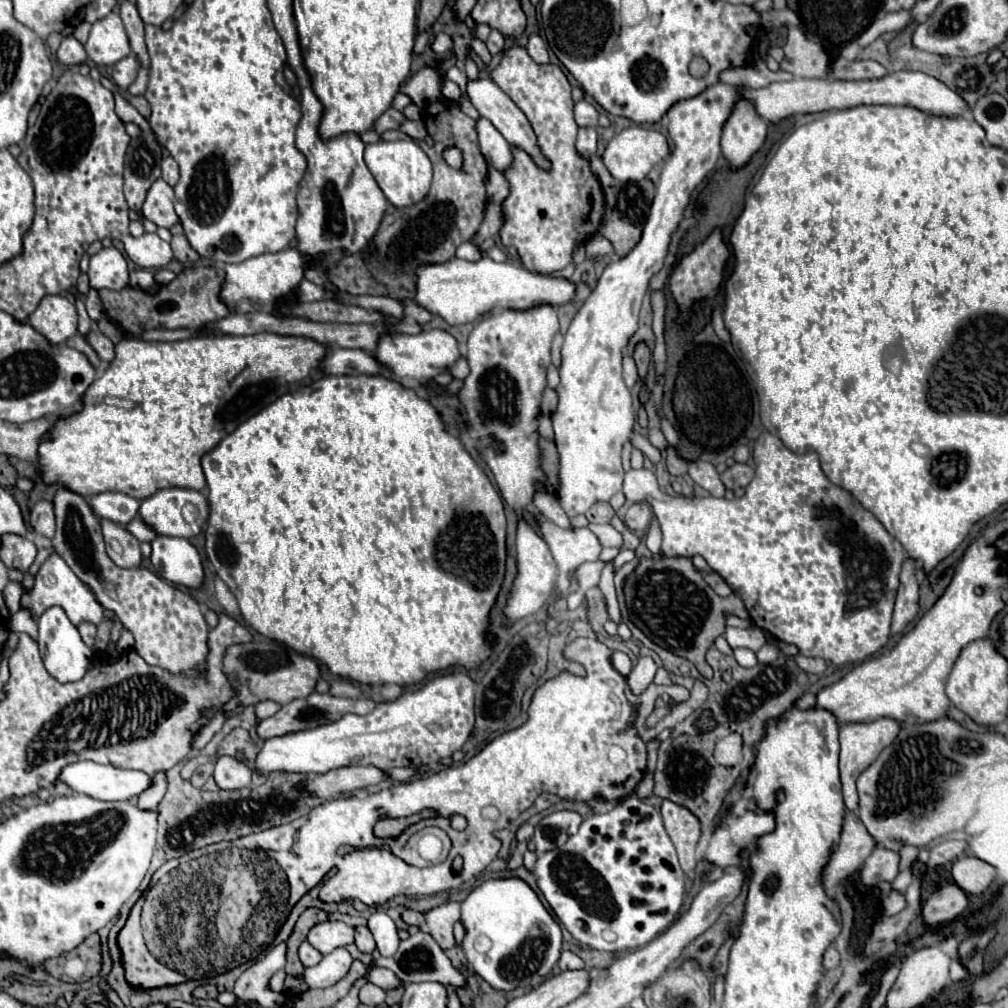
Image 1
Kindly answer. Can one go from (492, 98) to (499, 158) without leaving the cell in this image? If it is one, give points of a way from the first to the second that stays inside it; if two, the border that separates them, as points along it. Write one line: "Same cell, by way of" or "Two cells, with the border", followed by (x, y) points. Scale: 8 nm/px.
Two cells, with the border (477, 115), (489, 119), (512, 146)

